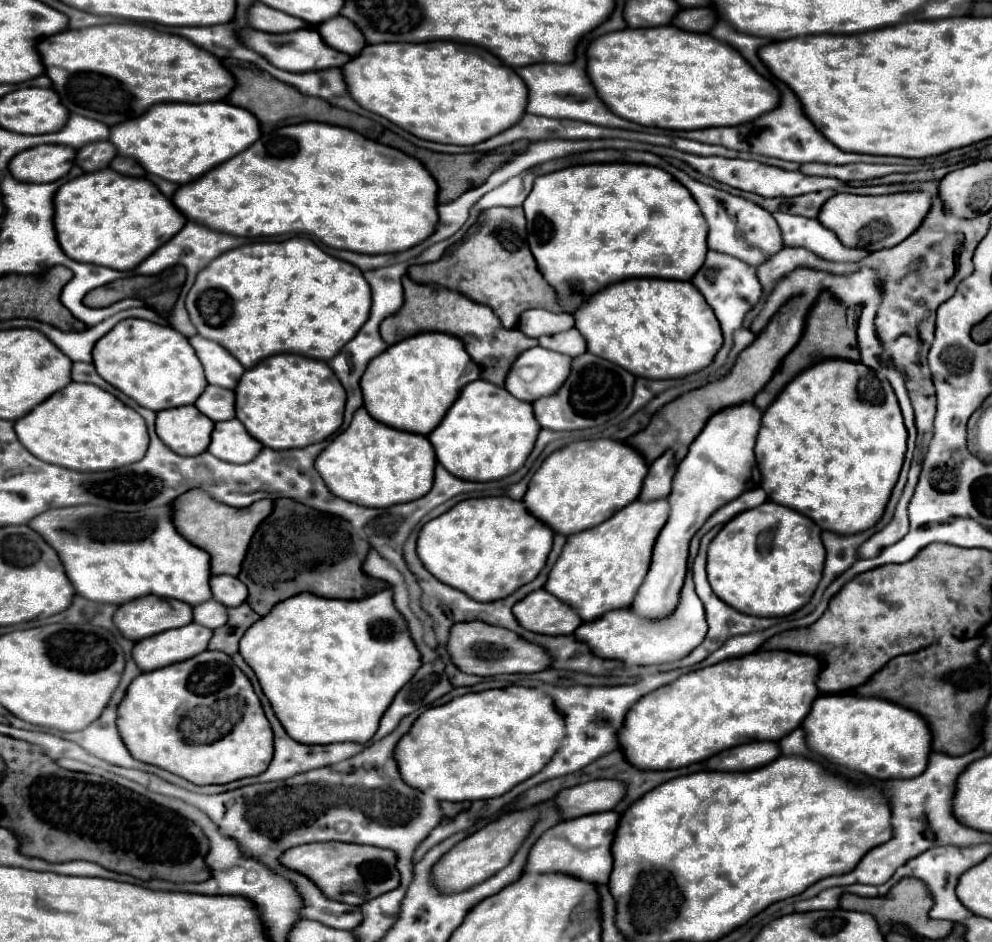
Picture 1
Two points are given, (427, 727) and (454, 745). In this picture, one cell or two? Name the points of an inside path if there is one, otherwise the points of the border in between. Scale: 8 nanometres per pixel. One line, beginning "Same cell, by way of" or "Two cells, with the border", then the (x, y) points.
Same cell, by way of (445, 743)

